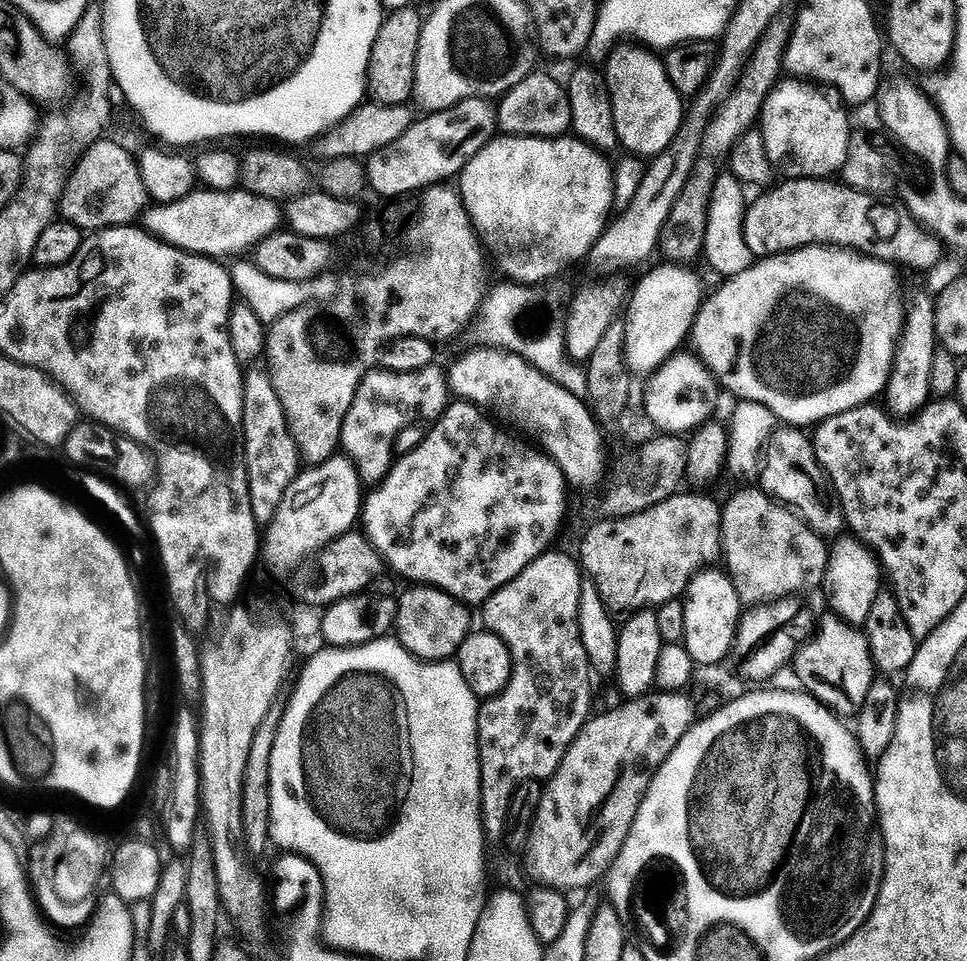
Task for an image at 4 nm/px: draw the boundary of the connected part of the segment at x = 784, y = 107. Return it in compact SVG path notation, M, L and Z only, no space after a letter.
M788 78L788 81L777 83L769 93L764 103L763 112L758 121L758 132L763 136L768 156L772 161L775 171L784 175L788 180L823 180L832 178L847 165L850 159L850 149L854 129L848 125L848 116L839 103L835 104L829 93L823 87L813 86L800 78Z

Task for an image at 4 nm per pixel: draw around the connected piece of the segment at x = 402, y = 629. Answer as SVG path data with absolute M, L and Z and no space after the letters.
M412 586L404 597L399 597L399 612L394 627L395 635L405 650L418 660L444 662L455 657L464 640L473 631L472 616L467 607L440 588Z

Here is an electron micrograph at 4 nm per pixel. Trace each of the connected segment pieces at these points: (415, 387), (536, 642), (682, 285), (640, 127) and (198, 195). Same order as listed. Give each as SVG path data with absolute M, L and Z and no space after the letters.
M433 364L416 372L397 373L391 370L371 371L364 377L341 436L342 448L368 448L376 460L388 456L395 459L394 440L406 427L418 420L436 420L443 415L450 400L447 373Z
M549 550L543 556L539 556L533 564L529 566L518 578L510 581L505 588L499 588L498 591L482 605L484 620L488 623L487 631L497 636L509 648L512 655L512 678L508 683L507 689L495 698L489 699L480 710L480 775L485 772L492 772L492 732L536 732L536 736L544 736L544 748L552 744L552 768L558 771L560 763L564 756L570 750L572 743L580 736L585 724L588 723L592 712L592 678L594 679L594 669L590 658L587 656L586 646L583 645L583 636L580 633L580 603L582 601L582 589L580 590L580 576L582 580L582 568L575 559L572 560L564 552Z
M680 266L665 267L661 272L646 277L644 284L637 286L636 293L634 291L631 293L630 303L626 308L628 329L624 332L624 338L622 337L623 357L626 360L635 352L641 358L650 358L653 361L651 364L656 369L663 367L667 362L667 359L659 356L659 352L663 348L669 350L676 348L674 346L678 322L695 325L696 318L702 311L702 301L705 299L704 288L700 285L698 277L684 271L687 269Z
M624 42L621 48L616 48L608 56L608 92L612 95L612 109L616 122L616 137L621 145L629 148L633 157L653 158L661 152L667 152L676 142L681 128L685 125L686 100L679 89L672 84L667 76L665 61L655 51L632 42Z
M201 190L193 191L190 196L185 197L182 200L171 202L167 205L157 205L156 209L150 211L149 209L144 215L144 221L142 221L143 227L151 232L153 235L157 235L163 242L167 244L173 244L181 251L193 252L196 255L205 255L209 258L224 258L220 256L226 256L228 254L235 254L242 252L242 240L238 240L238 224L242 228L242 204L248 202L252 204L250 200L250 194L247 198L238 198L238 190L230 192L217 192L215 190Z

